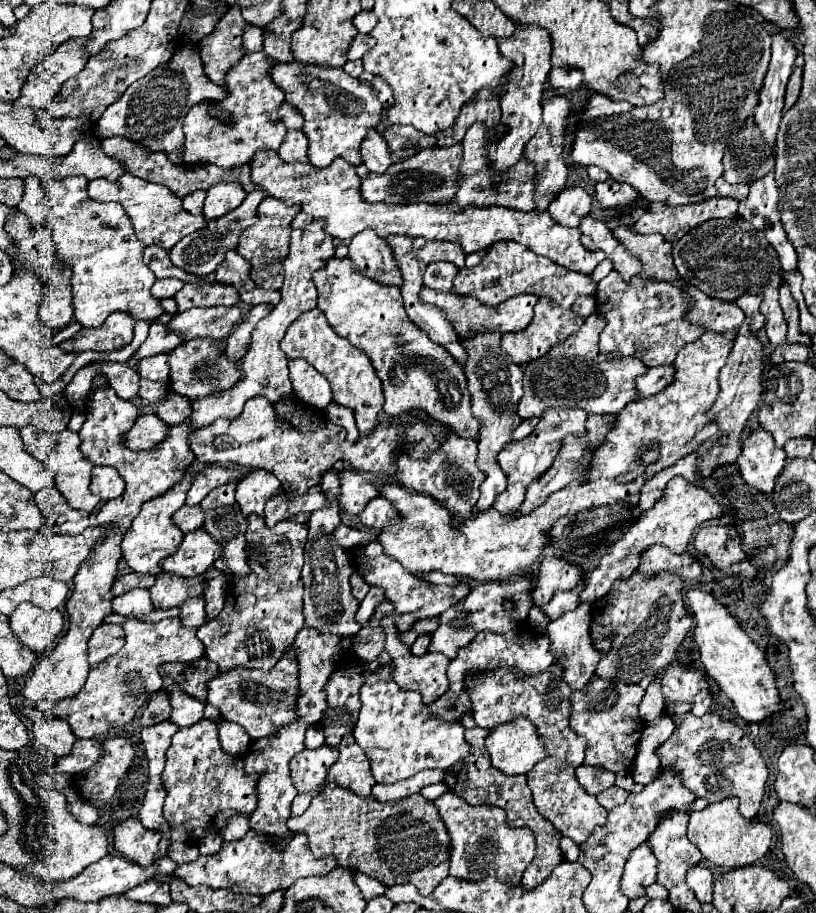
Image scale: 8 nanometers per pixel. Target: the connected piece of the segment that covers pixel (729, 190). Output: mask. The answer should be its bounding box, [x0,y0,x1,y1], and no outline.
[715,178,749,202]

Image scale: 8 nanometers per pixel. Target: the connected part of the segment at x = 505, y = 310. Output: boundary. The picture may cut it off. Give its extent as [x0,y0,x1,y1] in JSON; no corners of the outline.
[421,288,537,338]

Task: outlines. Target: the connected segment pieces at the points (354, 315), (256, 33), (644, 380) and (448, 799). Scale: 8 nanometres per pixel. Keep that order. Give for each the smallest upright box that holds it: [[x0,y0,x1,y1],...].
[[313,258,479,440],[243,24,263,54],[637,366,675,398],[433,792,535,884]]

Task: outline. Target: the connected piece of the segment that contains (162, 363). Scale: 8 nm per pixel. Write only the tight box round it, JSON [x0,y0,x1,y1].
[137,354,170,385]

